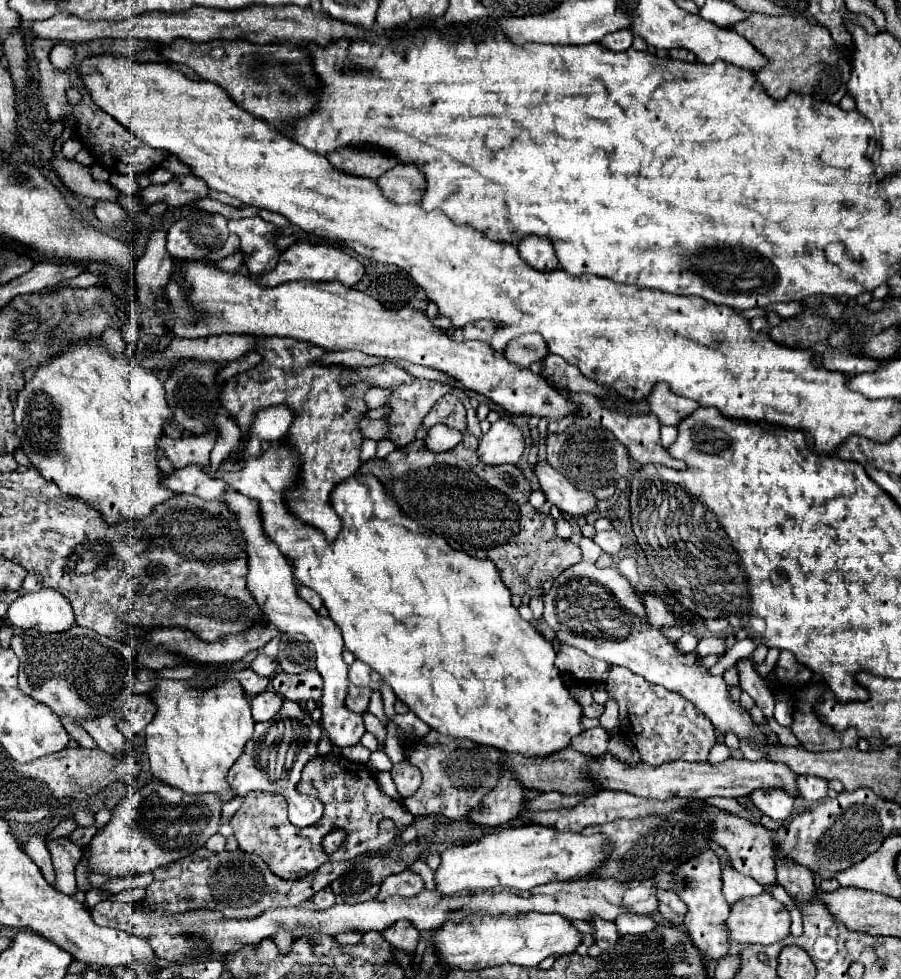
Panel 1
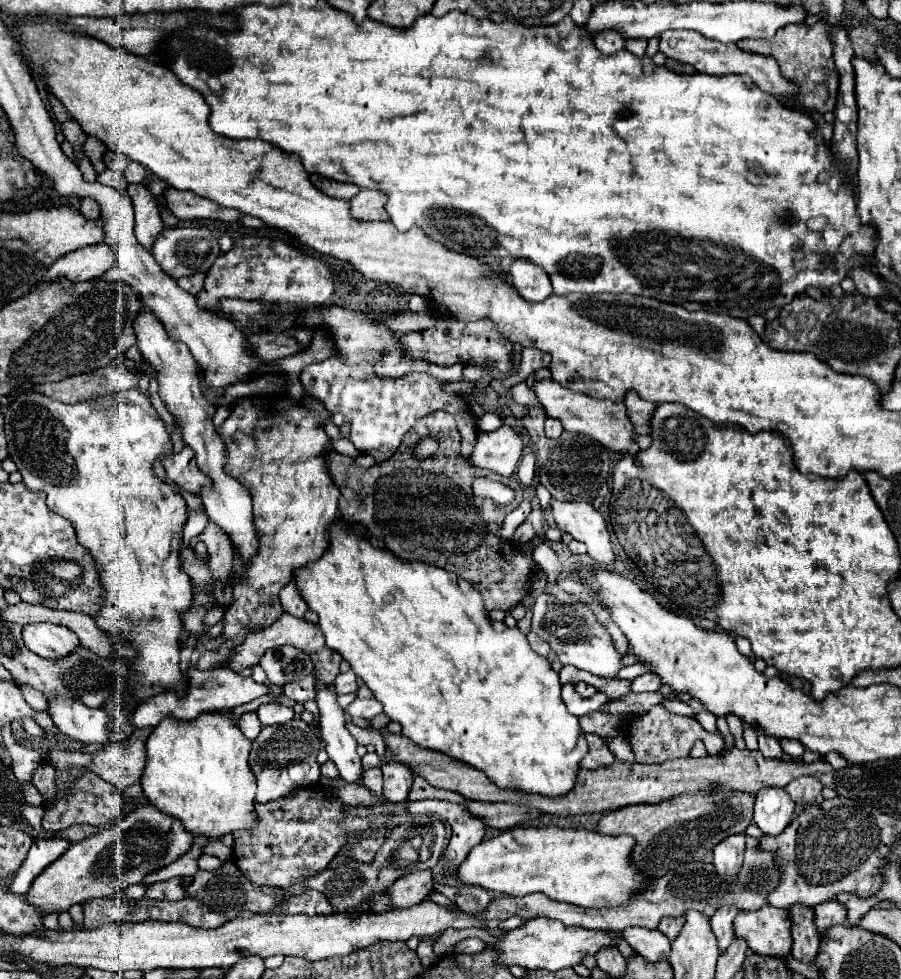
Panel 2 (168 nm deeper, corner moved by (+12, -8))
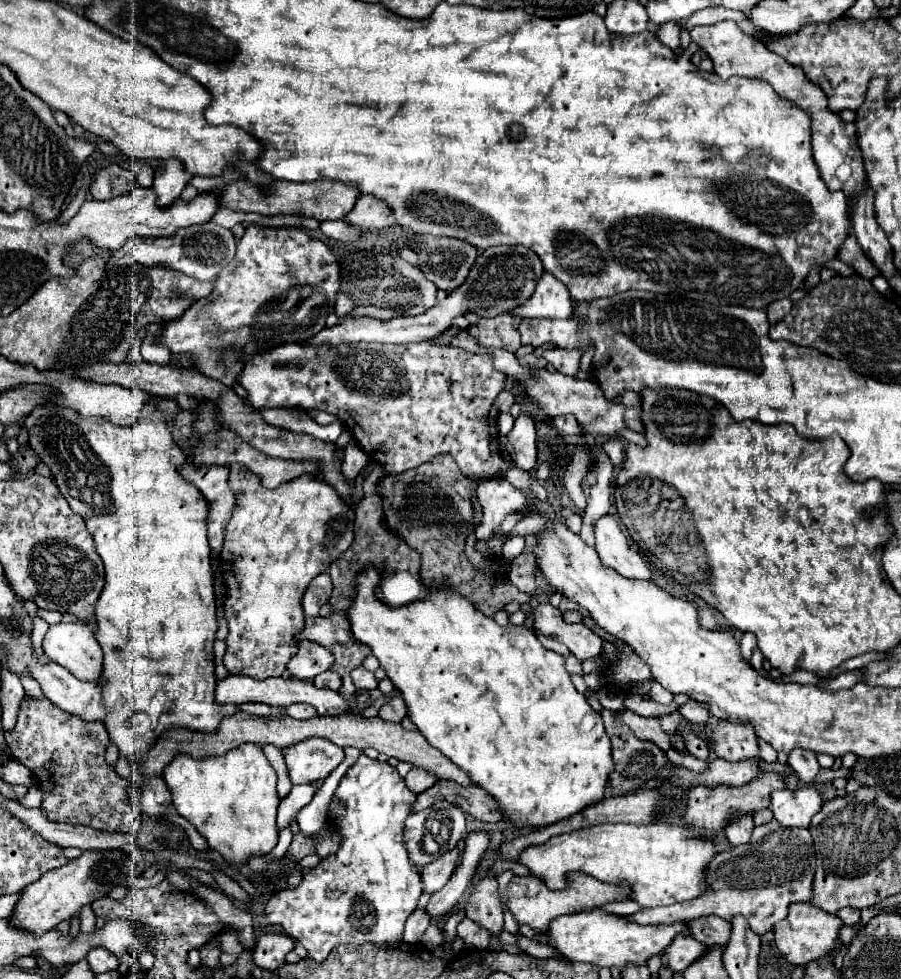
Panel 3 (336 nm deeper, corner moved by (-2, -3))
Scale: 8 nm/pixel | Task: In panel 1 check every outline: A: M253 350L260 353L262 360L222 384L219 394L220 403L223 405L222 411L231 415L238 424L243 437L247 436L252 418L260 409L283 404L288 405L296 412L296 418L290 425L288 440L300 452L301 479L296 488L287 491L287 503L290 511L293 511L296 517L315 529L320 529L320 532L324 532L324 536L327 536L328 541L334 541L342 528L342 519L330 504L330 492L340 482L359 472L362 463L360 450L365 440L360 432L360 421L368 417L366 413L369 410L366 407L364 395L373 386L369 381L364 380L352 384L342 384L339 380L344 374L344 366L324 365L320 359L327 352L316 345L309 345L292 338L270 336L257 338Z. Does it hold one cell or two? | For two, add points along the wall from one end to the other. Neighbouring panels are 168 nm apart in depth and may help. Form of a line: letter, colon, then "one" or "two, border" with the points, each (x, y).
A: one

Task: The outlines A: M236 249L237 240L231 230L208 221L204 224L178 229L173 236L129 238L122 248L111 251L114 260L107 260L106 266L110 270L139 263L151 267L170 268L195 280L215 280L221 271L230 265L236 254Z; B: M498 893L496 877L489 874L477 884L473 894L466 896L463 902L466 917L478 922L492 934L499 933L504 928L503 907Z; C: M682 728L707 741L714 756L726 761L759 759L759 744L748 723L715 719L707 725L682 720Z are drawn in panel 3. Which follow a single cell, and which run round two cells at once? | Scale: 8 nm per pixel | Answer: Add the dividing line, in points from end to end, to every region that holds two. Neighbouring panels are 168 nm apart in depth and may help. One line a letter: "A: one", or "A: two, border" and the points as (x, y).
A: one
B: one
C: one

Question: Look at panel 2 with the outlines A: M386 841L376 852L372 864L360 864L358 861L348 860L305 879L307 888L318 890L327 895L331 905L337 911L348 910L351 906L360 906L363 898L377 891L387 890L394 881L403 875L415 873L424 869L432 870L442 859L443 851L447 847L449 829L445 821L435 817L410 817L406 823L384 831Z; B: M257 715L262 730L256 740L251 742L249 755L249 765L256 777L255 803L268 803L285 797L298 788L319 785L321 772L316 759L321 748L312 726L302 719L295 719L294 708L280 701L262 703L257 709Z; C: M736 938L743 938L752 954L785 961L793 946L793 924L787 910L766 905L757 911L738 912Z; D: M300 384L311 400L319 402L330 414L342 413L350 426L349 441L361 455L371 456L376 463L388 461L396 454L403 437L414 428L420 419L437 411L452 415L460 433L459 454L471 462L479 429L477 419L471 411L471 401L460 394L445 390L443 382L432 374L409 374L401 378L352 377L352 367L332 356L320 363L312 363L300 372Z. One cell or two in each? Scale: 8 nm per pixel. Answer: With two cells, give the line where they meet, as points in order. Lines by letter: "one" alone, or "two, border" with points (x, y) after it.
A: one
B: two, border (294, 719), (286, 724), (262, 726)
C: one
D: one

